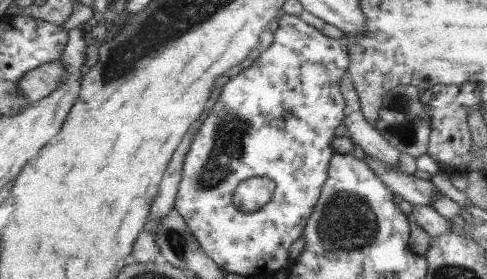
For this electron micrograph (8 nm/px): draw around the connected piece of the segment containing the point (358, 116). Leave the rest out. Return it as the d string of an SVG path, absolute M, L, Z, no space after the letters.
M349 77L341 82L341 93L347 102L344 125L349 138L359 145L365 154L378 158L407 174L415 174L417 172L415 157L385 141L381 132L365 118L357 90Z

